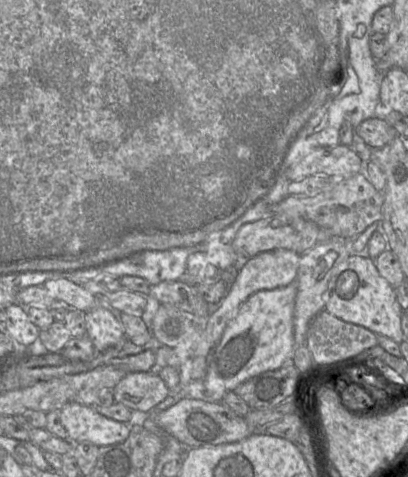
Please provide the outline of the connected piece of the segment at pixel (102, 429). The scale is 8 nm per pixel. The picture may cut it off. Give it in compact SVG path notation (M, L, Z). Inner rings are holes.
M70 403L60 410L60 419L72 442L89 441L96 446L107 446L125 441L130 435L130 424L110 419L91 406Z

